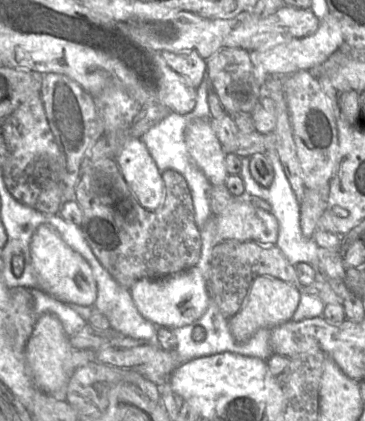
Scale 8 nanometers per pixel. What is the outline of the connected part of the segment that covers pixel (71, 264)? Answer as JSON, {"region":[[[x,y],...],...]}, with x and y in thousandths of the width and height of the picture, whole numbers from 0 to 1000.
{"region":[[[118,530],[85,565],[82,606],[107,682],[181,722],[252,727],[266,708],[266,675],[249,632],[233,613],[175,575],[153,544]]]}

